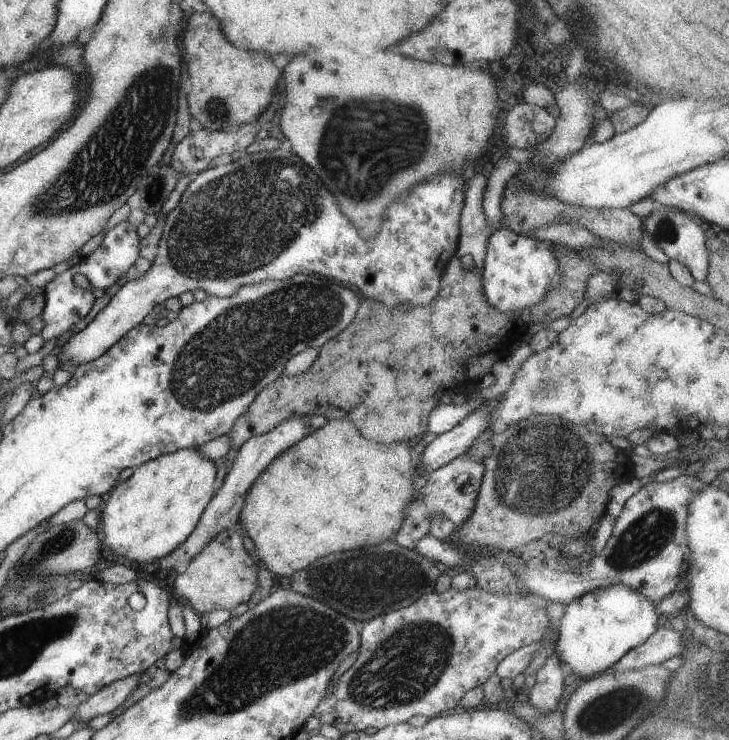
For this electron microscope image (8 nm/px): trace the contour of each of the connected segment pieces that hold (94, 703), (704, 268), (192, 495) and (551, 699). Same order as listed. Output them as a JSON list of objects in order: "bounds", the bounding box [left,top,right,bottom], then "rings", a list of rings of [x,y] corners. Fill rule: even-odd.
[{"bounds":[72,674,142,724],"rings":[[[132,674],[122,678],[122,680],[116,680],[116,682],[108,684],[108,686],[104,686],[102,690],[90,695],[81,704],[78,704],[72,718],[87,724],[90,718],[93,719],[99,714],[111,713],[113,710],[116,710],[126,702],[126,698],[138,686],[140,676],[142,674]]]},{"bounds":[643,205,712,282],"rings":[[[659,205],[649,215],[646,215],[643,230],[646,230],[652,238],[652,242],[666,253],[666,256],[677,260],[680,264],[690,269],[695,280],[704,282],[707,280],[708,267],[712,252],[706,248],[708,234],[702,231],[702,227],[693,219],[693,215],[682,212],[678,208],[670,208]]]},{"bounds":[100,448,215,571],"rings":[[[182,448],[141,464],[118,486],[114,485],[106,495],[106,504],[101,512],[102,526],[104,526],[100,530],[103,553],[107,555],[112,552],[114,558],[124,558],[126,564],[131,564],[137,571],[142,568],[152,569],[156,560],[176,550],[196,528],[201,514],[214,498],[215,463],[210,458],[200,456],[196,448]]]},{"bounds":[529,655,564,714],"rings":[[[558,655],[548,656],[544,666],[535,674],[536,684],[531,688],[529,701],[540,710],[540,714],[554,712],[564,691],[564,670]]]}]

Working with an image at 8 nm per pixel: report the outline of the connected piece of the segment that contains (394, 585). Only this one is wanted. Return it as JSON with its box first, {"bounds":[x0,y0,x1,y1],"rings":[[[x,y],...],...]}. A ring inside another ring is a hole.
{"bounds":[288,540,439,623],"rings":[[[392,540],[378,546],[328,554],[288,578],[292,591],[316,598],[336,612],[366,623],[378,615],[407,607],[426,593],[434,592],[439,576],[436,561],[424,558],[418,551],[408,550]]]}

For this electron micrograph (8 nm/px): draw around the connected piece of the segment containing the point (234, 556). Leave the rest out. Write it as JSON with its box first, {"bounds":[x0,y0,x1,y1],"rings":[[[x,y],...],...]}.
{"bounds":[174,528,258,615],"rings":[[[234,528],[222,530],[210,540],[204,550],[194,556],[175,576],[174,588],[179,602],[190,602],[202,615],[212,610],[230,610],[246,604],[258,588],[258,566],[244,548],[244,537]]]}

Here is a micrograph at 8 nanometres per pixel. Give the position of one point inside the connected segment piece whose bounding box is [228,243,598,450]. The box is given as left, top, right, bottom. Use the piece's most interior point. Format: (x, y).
(386, 371)

